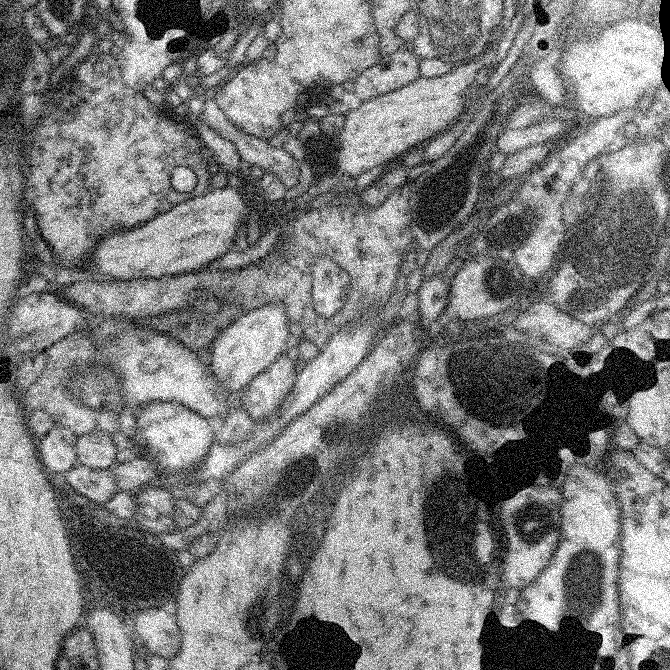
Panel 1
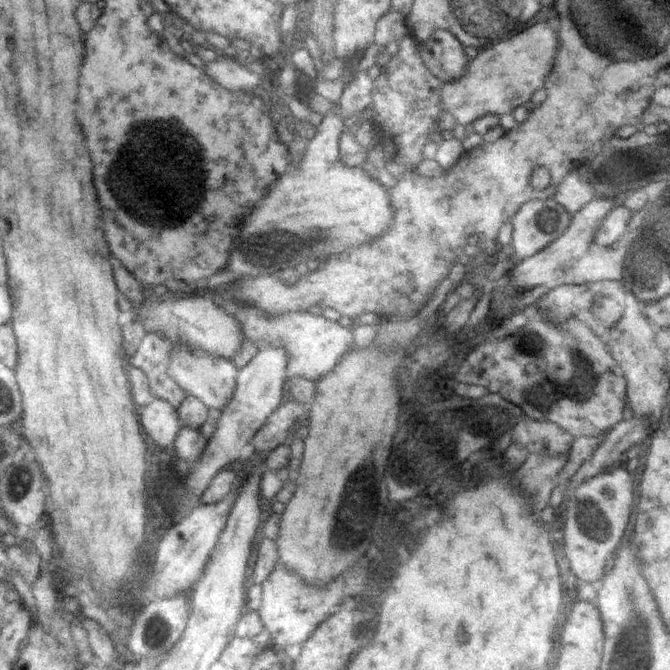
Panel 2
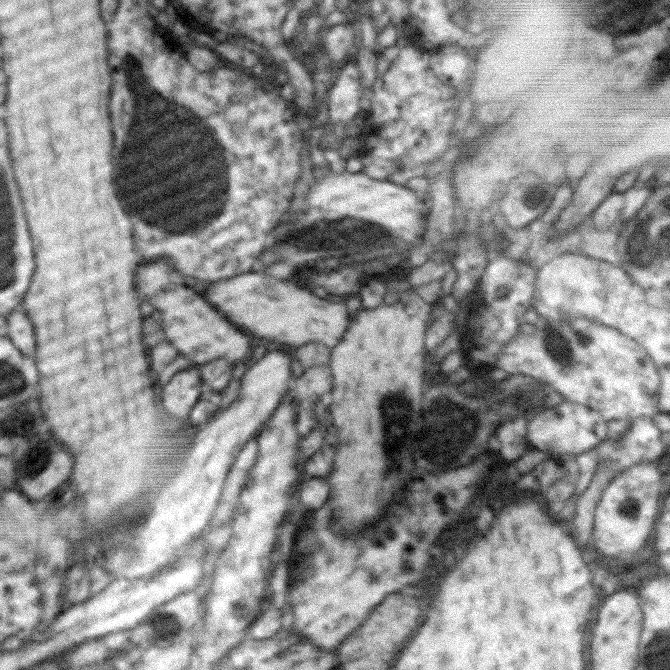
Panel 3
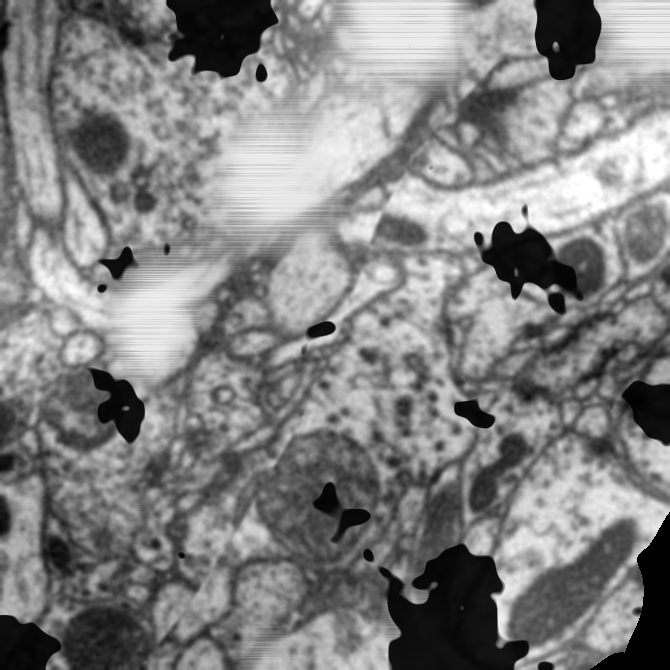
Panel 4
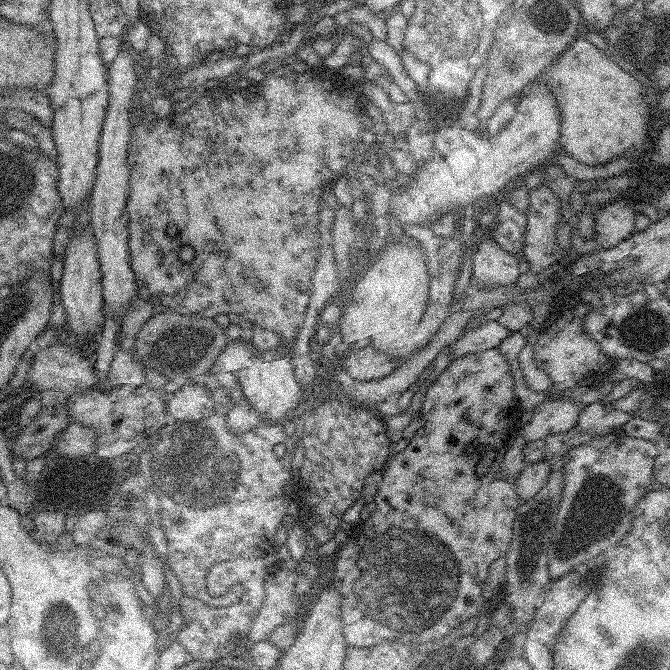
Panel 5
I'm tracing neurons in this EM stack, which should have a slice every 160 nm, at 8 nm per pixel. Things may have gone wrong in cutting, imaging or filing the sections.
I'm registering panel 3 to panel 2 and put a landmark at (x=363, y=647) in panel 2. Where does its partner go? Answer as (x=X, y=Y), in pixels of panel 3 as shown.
(x=406, y=630)

